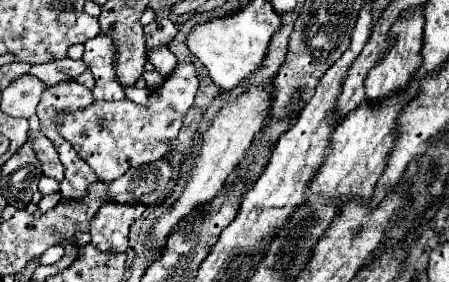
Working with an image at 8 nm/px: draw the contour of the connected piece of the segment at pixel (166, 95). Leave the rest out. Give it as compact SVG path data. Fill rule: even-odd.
M179 62L165 82L151 90L147 108L127 98L119 102L93 102L85 110L57 116L61 136L71 142L73 150L91 166L99 180L113 182L133 166L163 158L175 146L183 118L193 106L197 86L199 80L193 64Z

